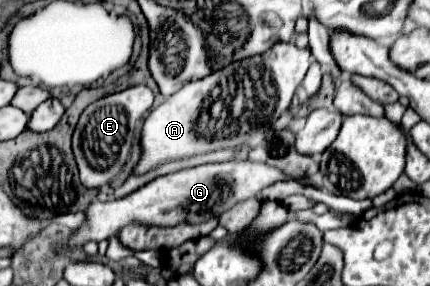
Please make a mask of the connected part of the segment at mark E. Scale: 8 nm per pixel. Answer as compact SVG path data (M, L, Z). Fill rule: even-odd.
M133 86L117 94L109 94L91 106L83 110L75 134L73 134L73 154L81 172L81 182L87 188L107 186L125 166L133 136L135 136L135 124L139 118L143 118L151 108L151 90L147 86Z

